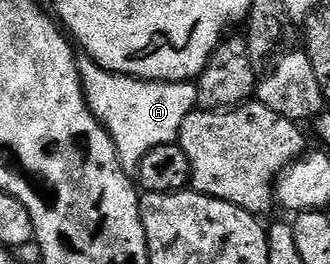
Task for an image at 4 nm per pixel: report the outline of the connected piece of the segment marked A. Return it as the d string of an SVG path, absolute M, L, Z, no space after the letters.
M88 57L78 59L78 72L90 112L112 137L122 170L131 177L137 176L144 157L156 149L156 145L177 143L180 125L184 125L185 118L198 107L198 84L194 81L157 83L151 79L117 75Z

